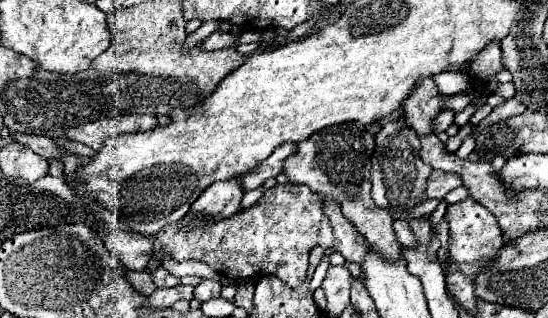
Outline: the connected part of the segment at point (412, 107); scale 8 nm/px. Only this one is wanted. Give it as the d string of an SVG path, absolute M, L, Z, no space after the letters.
M422 80L422 84L418 84L418 92L410 96L410 100L406 102L406 108L402 110L408 116L408 124L420 136L428 136L428 134L434 134L432 122L444 110L444 102L446 102L446 96L436 88L434 82Z

